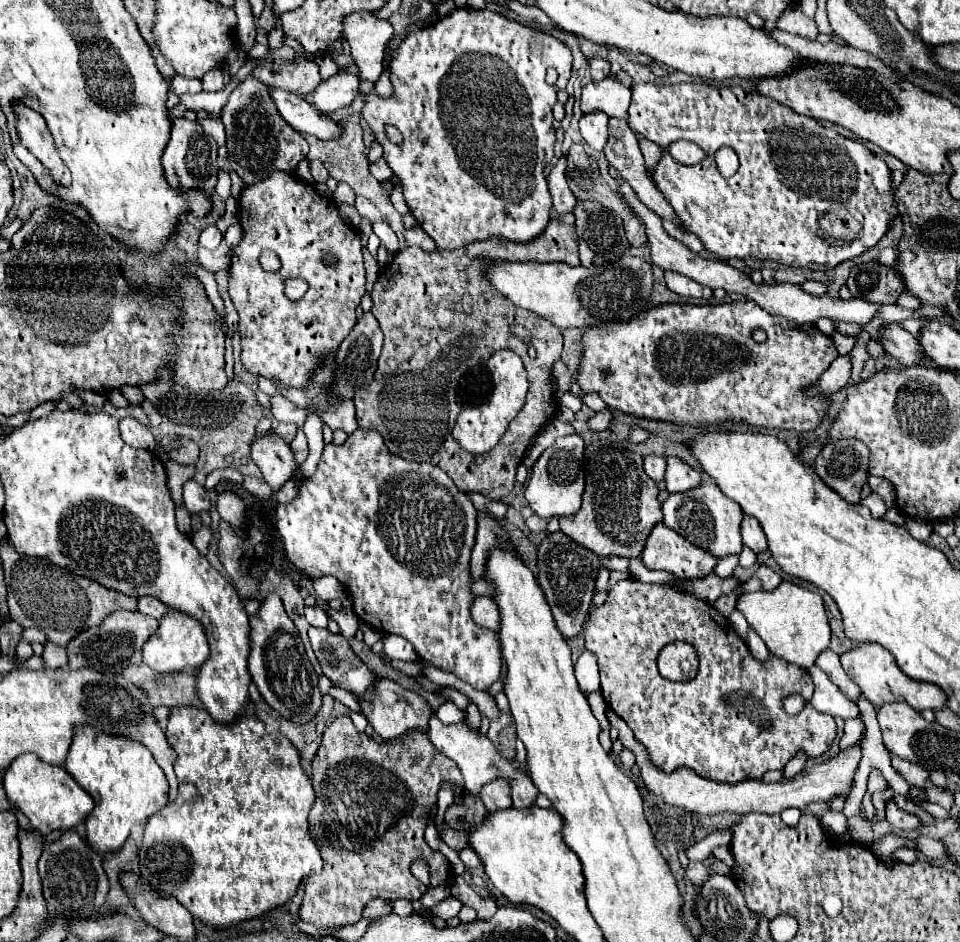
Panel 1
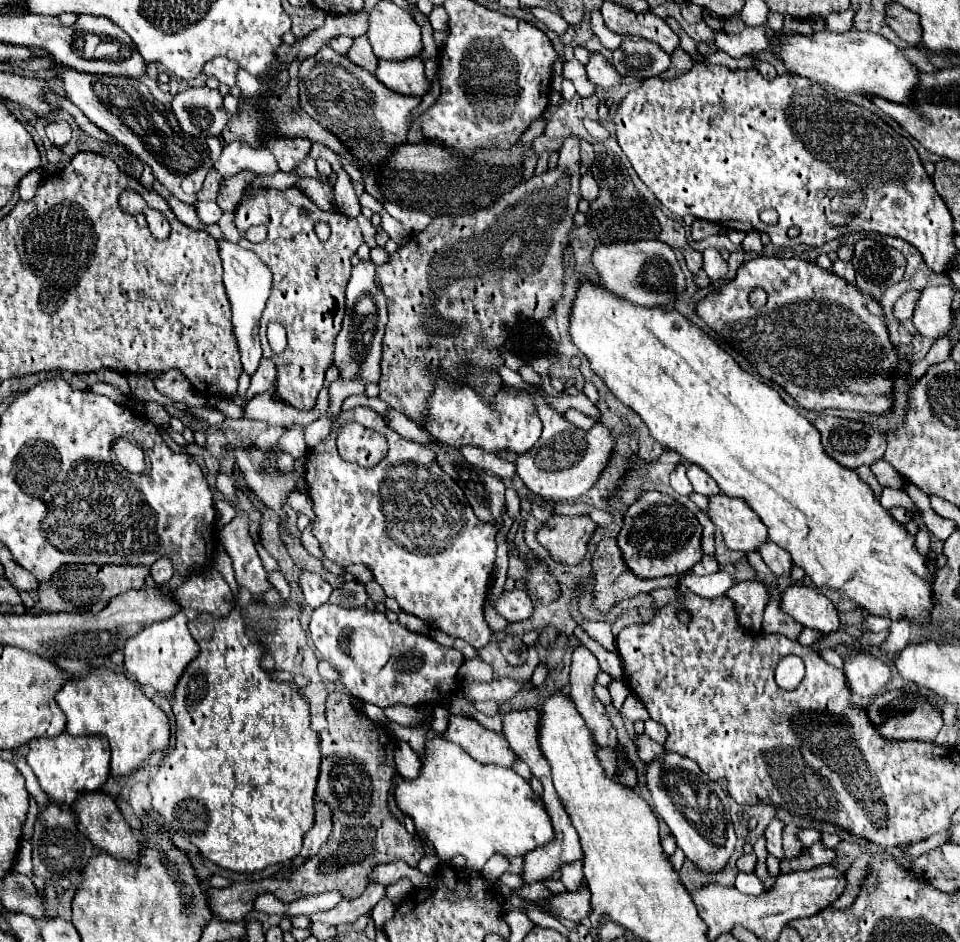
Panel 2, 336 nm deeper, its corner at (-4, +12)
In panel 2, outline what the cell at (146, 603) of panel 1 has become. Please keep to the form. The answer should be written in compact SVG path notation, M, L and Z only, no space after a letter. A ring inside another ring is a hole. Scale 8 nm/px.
M161 557L161 561L155 561L151 565L151 575L157 585L165 585L173 577L173 573L175 573L175 569L173 569L173 565L169 565L169 561L165 561L165 557Z

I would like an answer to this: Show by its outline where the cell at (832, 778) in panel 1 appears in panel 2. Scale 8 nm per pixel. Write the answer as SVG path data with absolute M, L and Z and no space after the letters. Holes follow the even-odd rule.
M889 687L873 701L873 707L869 707L869 717L871 721L875 721L877 729L881 729L881 735L885 735L887 739L903 739L903 741L917 739L917 741L931 743L939 733L939 729L943 727L941 709L929 703L927 697L915 689L909 689L909 695L907 695L907 689Z

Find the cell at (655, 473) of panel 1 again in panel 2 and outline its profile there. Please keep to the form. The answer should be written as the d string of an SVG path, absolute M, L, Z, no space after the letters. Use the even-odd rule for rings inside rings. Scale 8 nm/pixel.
M685 463L677 465L675 471L671 473L671 487L673 487L673 491L677 491L679 495L691 495L691 493L693 493L691 483L689 483L689 479L687 479L687 475L685 475Z

